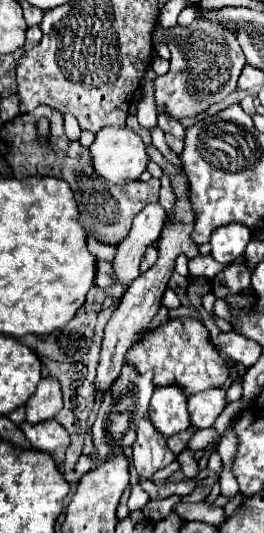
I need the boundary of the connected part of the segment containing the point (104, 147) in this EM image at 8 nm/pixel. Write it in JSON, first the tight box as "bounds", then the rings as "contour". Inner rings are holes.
{"bounds":[90,127,148,185],"contour":[[[104,127],[102,131],[96,133],[94,143],[90,145],[90,163],[98,175],[104,179],[116,183],[116,185],[126,185],[130,181],[138,181],[140,175],[146,171],[148,155],[146,147],[140,139],[138,133],[134,133],[128,127]]]}

